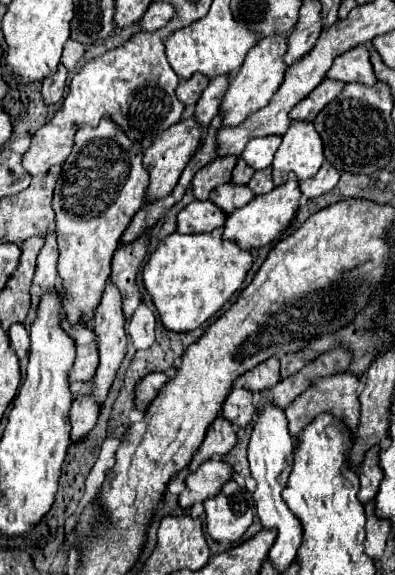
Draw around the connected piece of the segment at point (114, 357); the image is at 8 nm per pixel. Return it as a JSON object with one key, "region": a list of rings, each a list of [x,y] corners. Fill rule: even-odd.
{"region":[[[108,280],[106,284],[106,290],[104,290],[104,296],[96,308],[96,314],[94,314],[94,332],[98,334],[98,350],[100,350],[100,364],[98,364],[98,370],[96,370],[96,376],[94,376],[94,382],[96,382],[96,392],[92,392],[92,396],[102,404],[106,394],[108,394],[108,388],[114,380],[114,374],[126,354],[126,316],[122,312],[122,292],[118,290],[118,286],[114,284],[114,280]]]}

